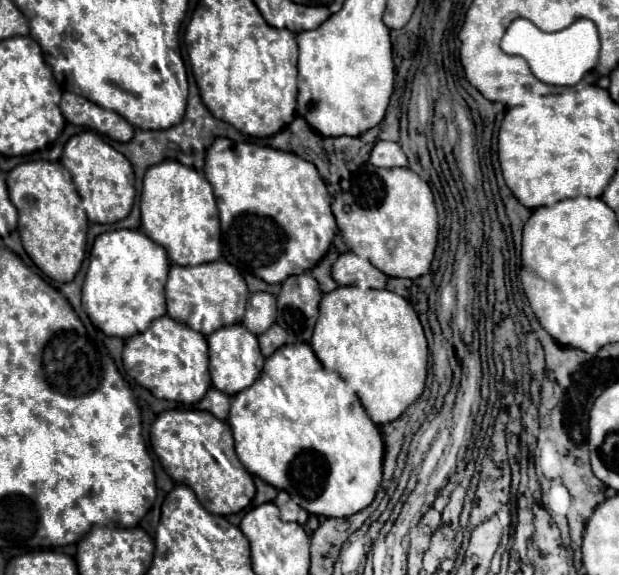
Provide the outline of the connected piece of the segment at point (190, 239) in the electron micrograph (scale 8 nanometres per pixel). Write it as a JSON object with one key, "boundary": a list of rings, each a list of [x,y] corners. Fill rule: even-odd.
{"boundary":[[[177,160],[159,162],[145,172],[141,192],[141,230],[145,230],[155,244],[167,248],[167,256],[173,264],[195,266],[215,262],[221,256],[219,210],[213,188],[203,174]]]}

